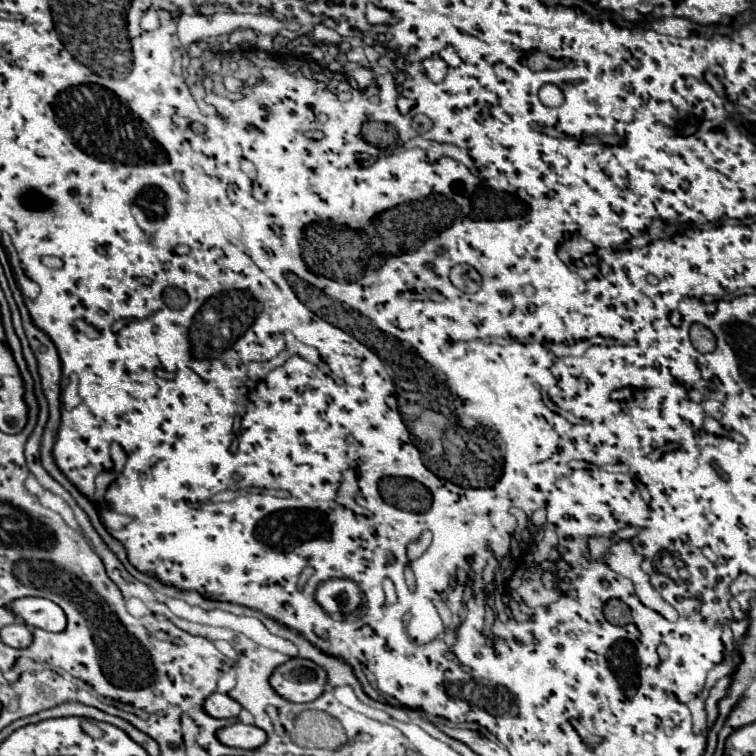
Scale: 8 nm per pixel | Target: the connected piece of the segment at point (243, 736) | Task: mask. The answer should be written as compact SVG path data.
M244 709L239 714L240 722L218 730L218 740L226 746L234 748L244 748L244 750L254 750L260 748L266 742L266 732L254 724L254 717Z

